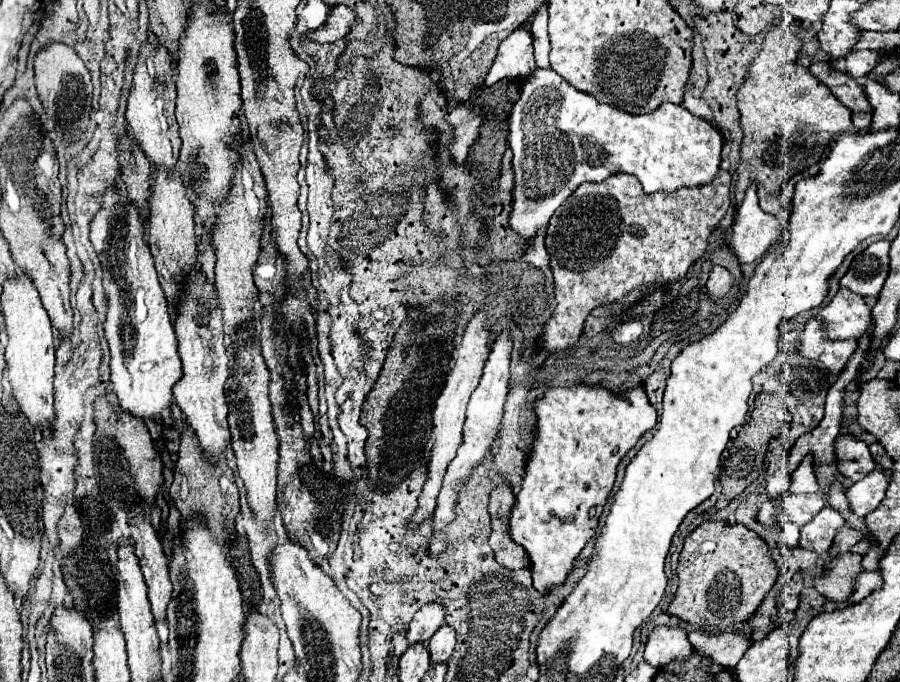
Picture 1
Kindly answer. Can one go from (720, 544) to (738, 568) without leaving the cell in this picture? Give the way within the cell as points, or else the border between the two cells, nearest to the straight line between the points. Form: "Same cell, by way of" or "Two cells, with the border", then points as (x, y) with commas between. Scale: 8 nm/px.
Same cell, by way of (727, 556)

